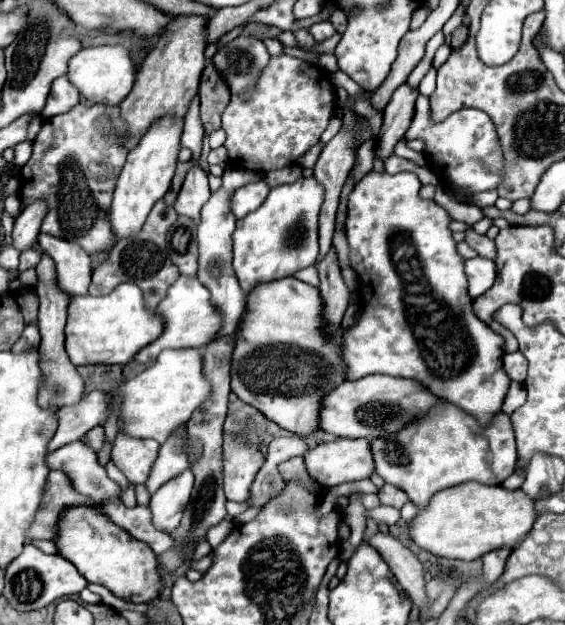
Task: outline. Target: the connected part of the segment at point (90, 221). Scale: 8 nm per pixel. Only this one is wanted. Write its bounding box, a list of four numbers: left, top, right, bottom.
[20,104,126,254]

